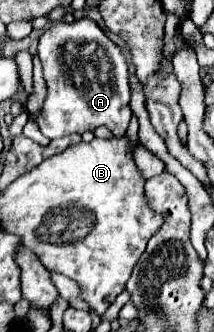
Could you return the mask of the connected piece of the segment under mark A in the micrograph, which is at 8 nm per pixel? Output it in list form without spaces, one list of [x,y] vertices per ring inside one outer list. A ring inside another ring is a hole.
[[[81,18],[73,24],[55,22],[47,28],[39,40],[39,60],[43,64],[43,76],[47,84],[47,96],[43,108],[35,122],[47,138],[61,138],[67,134],[83,134],[87,130],[95,132],[99,126],[107,126],[113,136],[125,136],[131,108],[129,108],[129,66],[121,48],[111,42],[105,32],[91,20]],[[97,42],[103,50],[93,50],[93,62],[65,62],[63,52],[67,44],[87,44]]]

